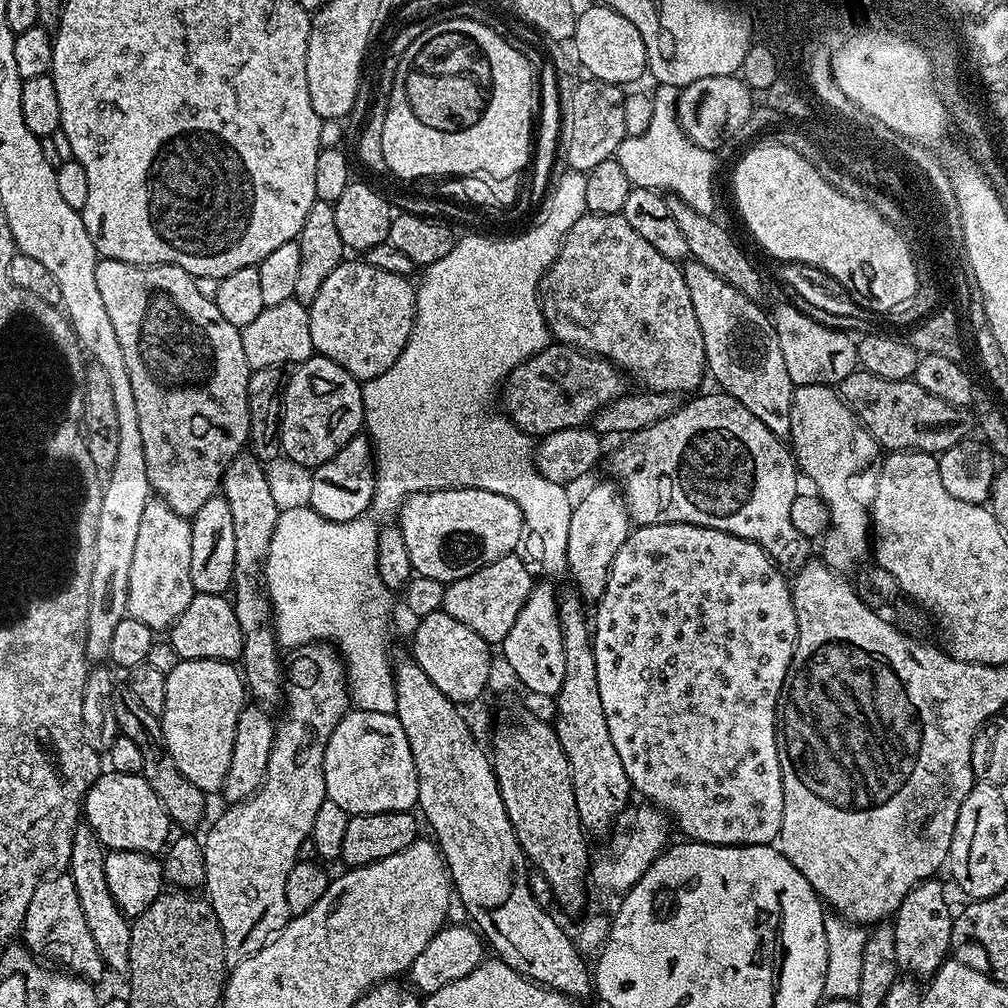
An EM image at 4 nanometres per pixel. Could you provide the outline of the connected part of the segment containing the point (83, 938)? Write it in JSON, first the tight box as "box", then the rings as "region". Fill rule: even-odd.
{"box":[22,874,106,982],"region":[[[48,874],[38,882],[34,898],[30,898],[30,906],[24,915],[22,943],[33,956],[45,961],[53,960],[48,962],[83,976],[89,982],[96,982],[100,975],[105,975],[106,969],[98,954],[98,946],[94,946],[94,934],[90,934],[86,914],[82,914],[82,902],[78,902],[74,882],[67,874]]]}

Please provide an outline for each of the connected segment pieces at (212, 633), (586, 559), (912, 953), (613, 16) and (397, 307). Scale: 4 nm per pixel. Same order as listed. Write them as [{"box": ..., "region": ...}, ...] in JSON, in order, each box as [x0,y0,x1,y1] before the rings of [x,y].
[{"box":[170,593,244,661],"region":[[[195,593],[190,606],[186,606],[173,622],[170,643],[181,660],[239,661],[244,649],[244,635],[242,626],[238,626],[238,614],[234,614],[231,599],[224,594]]]},{"box":[566,483,630,602],"region":[[[607,483],[594,485],[581,500],[577,499],[570,514],[570,535],[566,541],[566,572],[569,577],[572,575],[577,588],[575,591],[585,602],[598,602],[602,598],[614,554],[618,554],[618,549],[622,542],[626,542],[630,531],[624,497],[615,483]]]},{"box":[894,879,953,978],"region":[[[939,879],[923,880],[902,902],[902,906],[896,911],[894,923],[894,954],[896,955],[897,969],[906,971],[913,977],[930,978],[949,959],[953,951],[952,921],[953,909],[948,909],[944,901],[944,888],[939,884]]]},{"box":[574,6,648,86],"region":[[[589,6],[583,16],[578,18],[575,44],[574,54],[591,79],[629,86],[640,75],[648,72],[646,46],[642,42],[642,34],[638,34],[638,26],[634,26],[630,18],[619,16],[612,8]]]},{"box":[308,258,416,382],"region":[[[360,258],[352,259],[356,260],[345,259],[322,282],[322,290],[308,308],[308,317],[313,349],[363,382],[386,374],[398,362],[416,317],[416,288],[407,276],[378,270],[378,266],[370,266]]]}]

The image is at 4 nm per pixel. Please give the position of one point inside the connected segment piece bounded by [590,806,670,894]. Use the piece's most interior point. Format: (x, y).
(618, 867)

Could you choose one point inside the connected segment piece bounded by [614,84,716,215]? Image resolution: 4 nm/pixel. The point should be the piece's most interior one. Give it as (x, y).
(662, 157)

